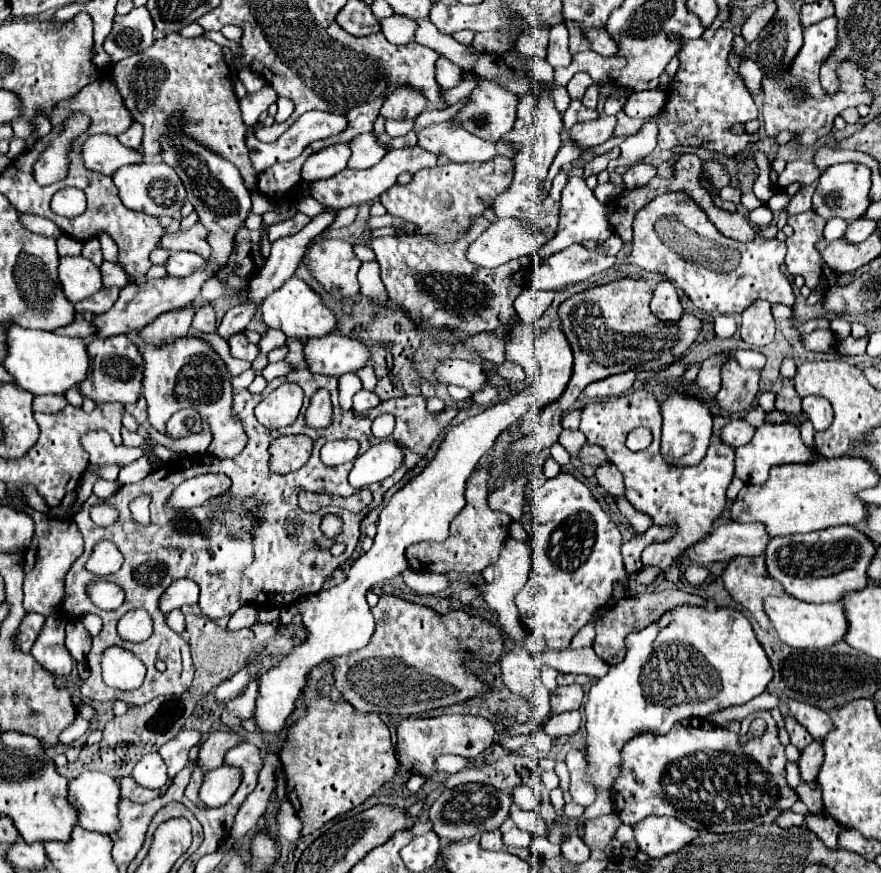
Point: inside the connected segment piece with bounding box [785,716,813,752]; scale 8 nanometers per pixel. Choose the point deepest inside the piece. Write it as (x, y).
(799, 737)

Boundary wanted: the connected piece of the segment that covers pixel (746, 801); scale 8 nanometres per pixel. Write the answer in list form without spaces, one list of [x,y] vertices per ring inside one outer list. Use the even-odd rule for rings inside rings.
[[[759,710],[747,716],[741,722],[741,734],[749,732],[749,726],[755,718],[763,718],[767,722],[767,728],[761,736],[751,736],[751,740],[745,746],[737,742],[737,734],[719,728],[715,724],[707,724],[701,718],[693,718],[693,721],[681,720],[673,726],[673,730],[669,730],[663,736],[645,732],[627,740],[627,744],[621,750],[621,772],[611,786],[615,810],[621,822],[633,826],[651,814],[657,816],[663,814],[663,816],[675,816],[681,822],[691,824],[695,830],[709,830],[717,834],[751,830],[759,824],[775,822],[775,818],[781,816],[785,810],[789,810],[799,800],[799,796],[787,784],[785,748],[777,738],[777,724],[769,716],[769,712]]]

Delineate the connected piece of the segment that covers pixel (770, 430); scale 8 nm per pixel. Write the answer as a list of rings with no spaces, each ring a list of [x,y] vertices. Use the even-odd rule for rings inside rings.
[[[791,422],[783,424],[763,424],[757,428],[753,440],[735,450],[735,474],[745,484],[765,484],[769,478],[769,470],[777,464],[793,464],[793,462],[809,462],[817,450],[807,446],[801,440],[799,428]]]

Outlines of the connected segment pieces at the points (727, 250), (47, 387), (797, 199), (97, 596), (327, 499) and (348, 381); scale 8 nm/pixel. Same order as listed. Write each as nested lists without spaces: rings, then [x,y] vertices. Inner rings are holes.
[[[667,192],[637,212],[629,262],[675,280],[677,288],[681,288],[699,310],[709,314],[739,314],[759,298],[781,302],[785,306],[793,304],[795,296],[791,284],[779,270],[785,260],[785,252],[785,242],[779,242],[777,238],[763,240],[757,236],[749,244],[725,238],[693,198],[685,192]]]
[[[11,326],[7,332],[7,346],[9,346],[9,354],[3,366],[17,378],[17,384],[23,390],[35,396],[47,396],[47,394],[63,396],[67,390],[79,388],[79,384],[87,378],[89,352],[85,342],[81,342],[79,338],[67,338],[55,332]]]
[[[801,186],[801,190],[791,198],[789,206],[785,208],[787,216],[797,216],[803,212],[809,212],[813,208],[813,204],[811,204],[813,192],[815,192],[815,186]]]
[[[95,582],[89,586],[87,592],[91,594],[93,604],[103,610],[117,608],[123,602],[123,590],[121,590],[121,586],[113,584],[113,582]]]
[[[301,491],[298,494],[298,502],[299,506],[303,508],[305,512],[317,512],[322,507],[325,507],[329,504],[335,504],[335,496]]]
[[[345,374],[339,378],[339,404],[343,410],[349,410],[353,406],[351,398],[359,390],[361,390],[361,380],[357,374]]]

